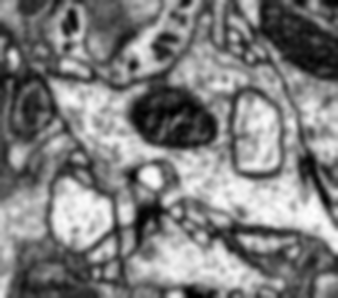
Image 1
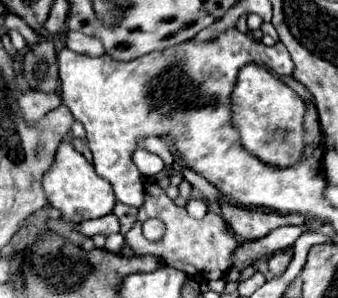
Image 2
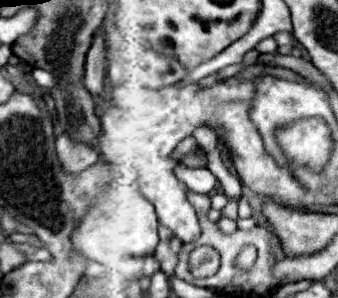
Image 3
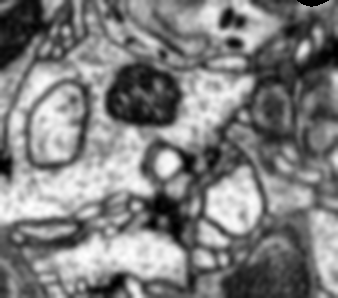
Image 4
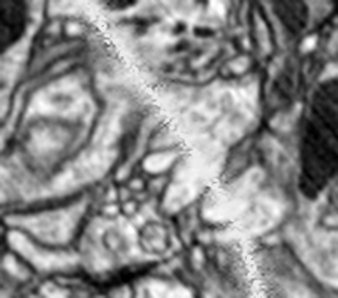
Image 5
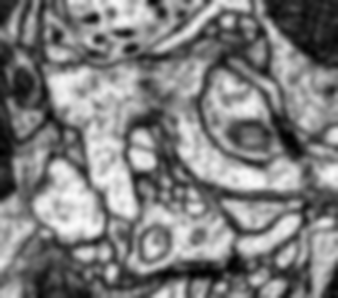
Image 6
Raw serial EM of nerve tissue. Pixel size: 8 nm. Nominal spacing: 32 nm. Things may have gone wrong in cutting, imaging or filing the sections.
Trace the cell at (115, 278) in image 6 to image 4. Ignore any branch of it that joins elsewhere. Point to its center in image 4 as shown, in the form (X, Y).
(204, 261)

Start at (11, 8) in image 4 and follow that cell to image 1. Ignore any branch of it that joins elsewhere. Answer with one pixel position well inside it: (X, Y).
(315, 60)

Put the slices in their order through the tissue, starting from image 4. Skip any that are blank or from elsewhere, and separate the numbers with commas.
4, 1, 2, 6, 5, 3

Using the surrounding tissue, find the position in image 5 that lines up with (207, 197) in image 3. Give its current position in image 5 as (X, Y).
(150, 179)

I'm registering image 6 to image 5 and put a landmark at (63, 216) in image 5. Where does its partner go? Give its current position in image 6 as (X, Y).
(243, 207)

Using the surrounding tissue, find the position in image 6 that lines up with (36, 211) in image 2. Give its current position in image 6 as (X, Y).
(32, 233)

